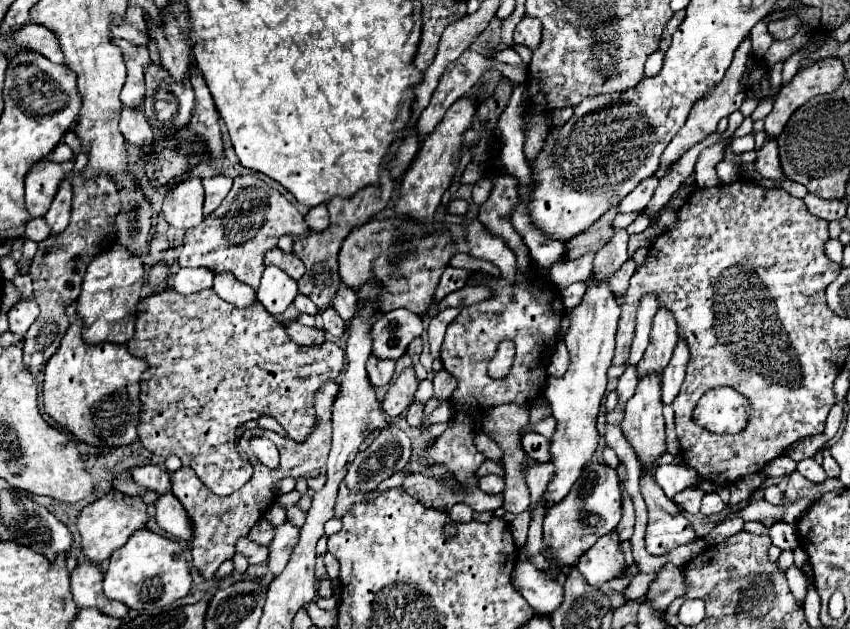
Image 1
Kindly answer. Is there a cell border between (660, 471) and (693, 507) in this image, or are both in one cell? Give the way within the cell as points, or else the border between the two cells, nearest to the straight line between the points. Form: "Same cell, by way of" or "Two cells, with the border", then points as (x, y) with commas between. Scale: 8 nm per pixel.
Two cells, with the border (673, 499), (673, 496), (676, 496), (681, 490), (686, 490), (692, 486), (702, 488), (702, 491), (706, 493)

